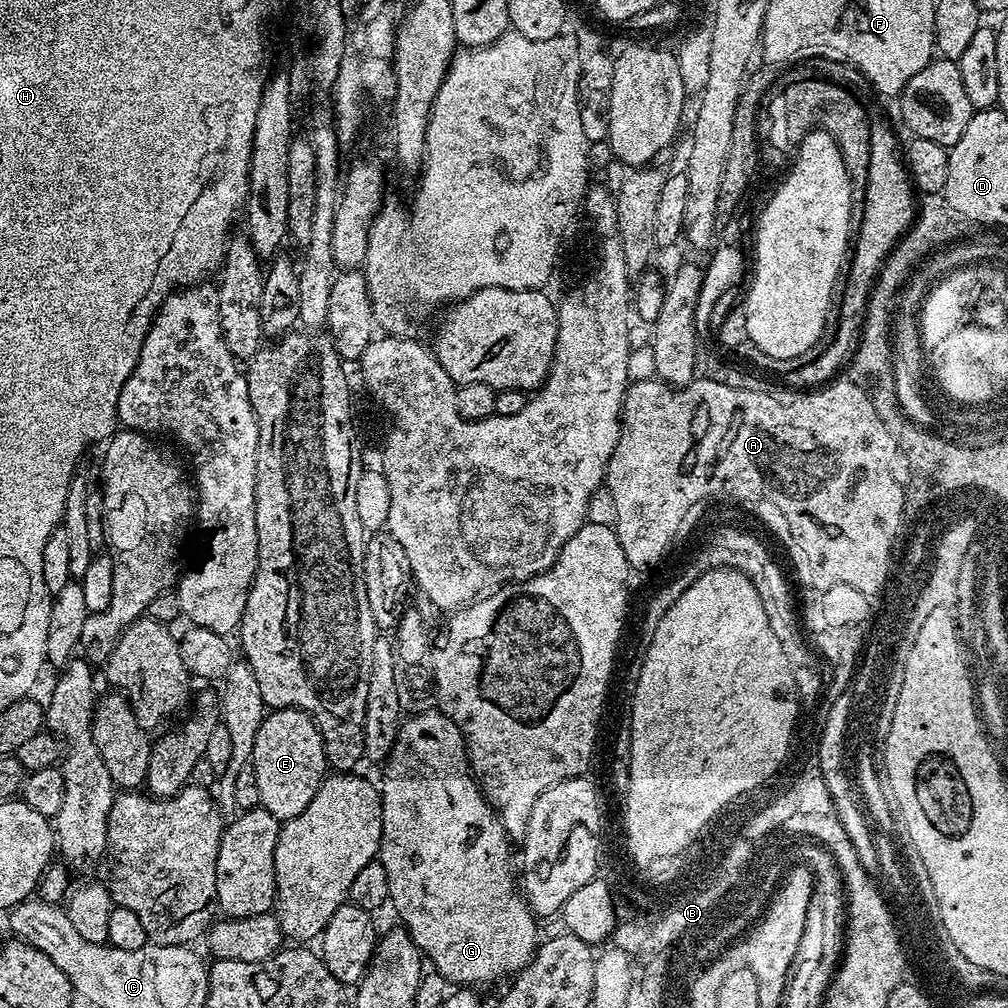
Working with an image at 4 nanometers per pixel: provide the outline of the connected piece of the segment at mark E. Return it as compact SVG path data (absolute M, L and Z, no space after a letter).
M296 708L269 711L254 740L251 765L254 774L258 774L260 807L274 814L274 818L281 822L302 814L302 810L310 806L310 798L314 798L326 775L320 729L308 713Z

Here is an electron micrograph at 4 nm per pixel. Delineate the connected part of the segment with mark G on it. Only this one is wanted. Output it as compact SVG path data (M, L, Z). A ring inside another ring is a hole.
M433 710L433 712L420 712L403 721L400 733L396 739L396 745L392 747L384 768L384 781L379 781L380 801L382 802L382 838L380 839L380 851L378 859L380 865L386 870L386 878L390 878L390 890L388 898L391 907L396 907L400 915L399 923L405 932L411 936L412 941L420 948L421 953L430 961L431 967L440 972L448 982L456 986L480 986L476 984L492 984L503 976L515 977L532 960L538 947L536 940L536 923L538 917L529 908L528 901L522 895L518 887L518 876L512 873L512 848L513 841L509 840L502 822L496 816L495 810L480 790L480 785L474 779L474 773L470 767L470 756L466 751L466 741L460 728L445 712Z

